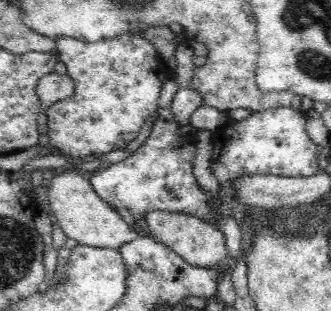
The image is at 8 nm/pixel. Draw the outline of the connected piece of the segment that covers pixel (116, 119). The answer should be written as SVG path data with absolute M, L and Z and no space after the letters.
M145 29L137 33L123 33L119 37L89 43L74 37L56 39L55 54L58 61L66 65L66 74L75 82L74 93L63 101L53 103L45 112L49 137L49 151L71 155L71 157L98 156L118 149L126 149L127 143L135 139L147 121L147 117L158 109L158 99L169 73L161 67L161 59L155 46L142 36Z

